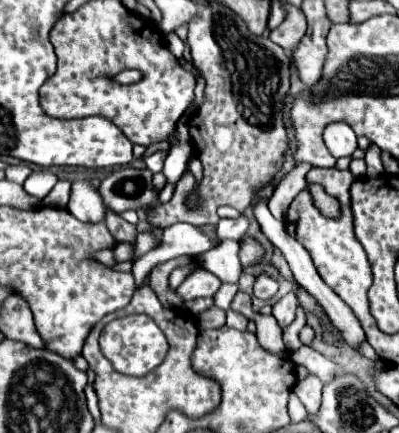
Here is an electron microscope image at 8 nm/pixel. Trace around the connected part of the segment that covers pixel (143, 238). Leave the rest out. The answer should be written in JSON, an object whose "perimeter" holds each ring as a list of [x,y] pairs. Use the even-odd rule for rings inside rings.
{"perimeter":[[[152,231],[139,233],[134,245],[134,257],[132,257],[132,261],[136,261],[138,257],[142,257],[142,255],[153,249],[155,245],[156,240]]]}

